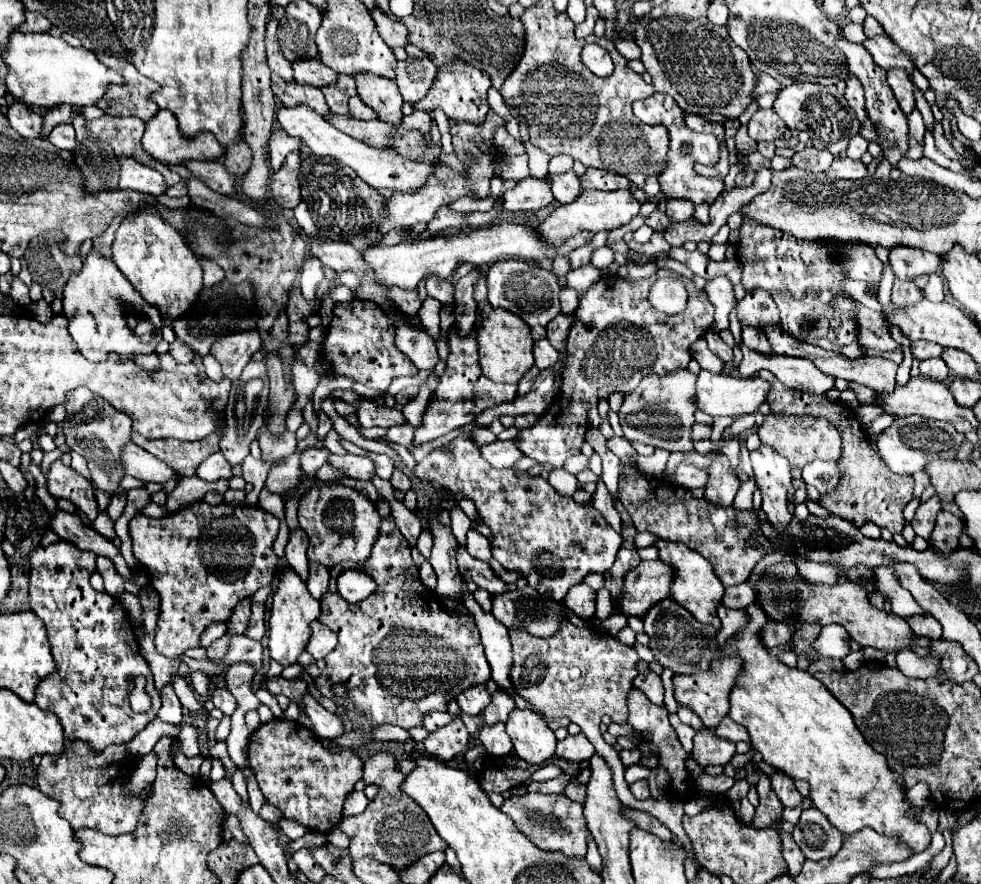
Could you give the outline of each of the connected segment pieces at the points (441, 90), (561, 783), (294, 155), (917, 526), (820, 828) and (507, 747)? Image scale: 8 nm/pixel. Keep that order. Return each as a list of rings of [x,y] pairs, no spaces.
[[[455,62],[455,64],[445,64],[437,70],[437,78],[435,84],[431,86],[431,90],[427,92],[425,98],[421,98],[419,102],[415,102],[415,110],[435,110],[435,108],[443,108],[443,112],[457,122],[471,122],[471,124],[481,124],[489,112],[489,104],[487,104],[487,90],[491,88],[491,80],[487,76],[487,72],[471,66],[471,64],[463,64],[463,62]]]
[[[561,776],[561,778],[555,778],[555,780],[549,780],[549,782],[531,782],[527,784],[527,790],[529,792],[543,792],[543,794],[563,794],[565,792],[565,786],[573,780],[573,776]]]
[[[291,152],[287,160],[283,162],[279,172],[271,174],[271,196],[273,202],[281,208],[293,210],[301,202],[299,194],[299,168],[301,168],[303,156],[299,152]]]
[[[933,496],[933,498],[927,500],[927,502],[923,502],[923,504],[917,508],[917,514],[915,514],[913,522],[911,522],[911,526],[913,526],[913,530],[915,530],[917,536],[923,536],[925,540],[929,540],[939,510],[941,510],[941,504],[939,504],[939,498],[937,498],[937,496]]]
[[[809,808],[795,824],[793,840],[807,860],[819,862],[839,852],[843,844],[843,834],[817,808]]]
[[[503,722],[493,724],[493,726],[483,726],[479,738],[481,738],[481,744],[485,746],[489,756],[503,756],[513,750]]]

